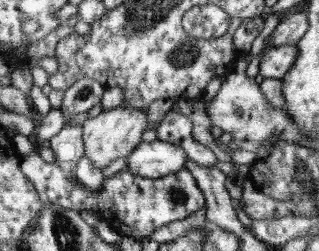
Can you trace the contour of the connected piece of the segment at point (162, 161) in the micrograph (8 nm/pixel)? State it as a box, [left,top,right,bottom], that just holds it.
[127,142,188,179]

